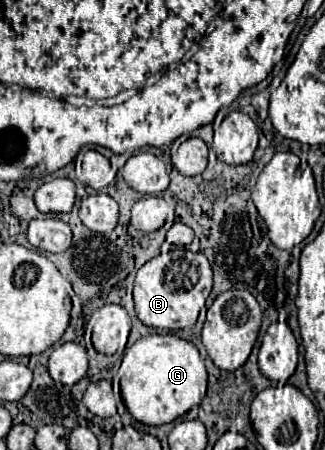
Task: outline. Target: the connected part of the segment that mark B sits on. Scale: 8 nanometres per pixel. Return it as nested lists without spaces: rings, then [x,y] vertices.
[[[170,249],[144,263],[134,279],[134,305],[138,319],[156,329],[190,329],[212,291],[212,271],[206,255]]]

